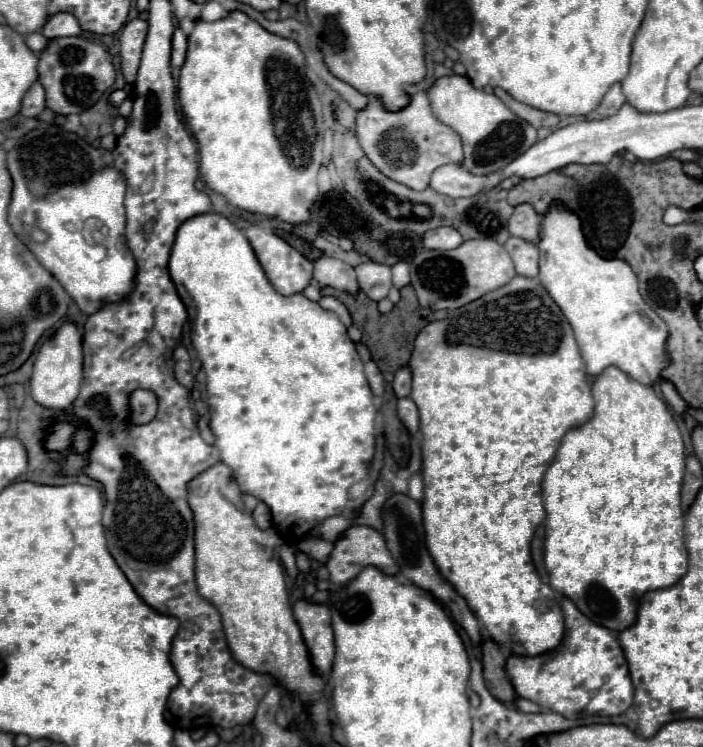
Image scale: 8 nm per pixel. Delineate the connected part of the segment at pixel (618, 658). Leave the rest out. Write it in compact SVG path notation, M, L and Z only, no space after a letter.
M562 601L562 611L566 619L566 635L562 643L536 657L508 655L506 673L514 685L518 697L530 699L544 711L554 711L566 719L586 719L590 715L620 715L634 699L634 689L628 673L628 663L616 635L586 619L582 611L570 601Z

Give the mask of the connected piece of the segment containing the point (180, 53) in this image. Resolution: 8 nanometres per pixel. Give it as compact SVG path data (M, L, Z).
M180 27L174 29L174 37L172 37L172 67L180 67L184 63L186 57L186 35Z

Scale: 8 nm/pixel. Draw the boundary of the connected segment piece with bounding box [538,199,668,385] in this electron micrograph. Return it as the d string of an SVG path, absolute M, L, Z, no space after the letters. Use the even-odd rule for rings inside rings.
M554 201L548 211L540 219L540 273L538 279L550 293L550 297L558 303L566 319L570 321L574 329L574 337L580 347L580 355L586 363L586 371L590 377L600 375L602 369L608 365L616 365L636 381L644 385L652 385L658 377L660 371L668 363L668 355L664 353L664 343L668 335L666 323L644 303L642 295L638 293L638 277L634 275L632 267L624 259L604 259L600 257L586 241L582 233L582 221L580 217L568 209L562 201Z

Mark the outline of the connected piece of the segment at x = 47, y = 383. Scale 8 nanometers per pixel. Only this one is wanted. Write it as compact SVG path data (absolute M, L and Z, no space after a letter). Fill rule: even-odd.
M64 321L48 341L42 343L34 359L34 369L30 377L32 399L42 407L64 411L78 397L82 383L82 333L74 321Z

